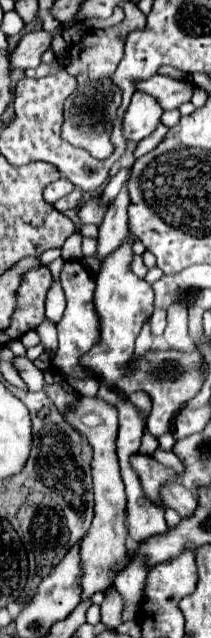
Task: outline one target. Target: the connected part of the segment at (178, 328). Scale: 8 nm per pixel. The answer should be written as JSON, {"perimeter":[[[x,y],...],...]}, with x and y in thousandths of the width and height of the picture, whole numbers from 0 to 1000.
{"perimeter":[[[858,476],[801,480],[791,514],[773,520],[773,530],[791,533],[791,539],[810,545],[905,552],[905,542],[924,542],[924,539],[896,530],[896,517],[886,517],[886,480],[858,480]]]}

